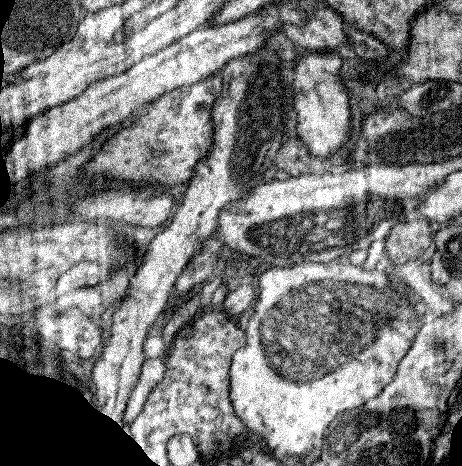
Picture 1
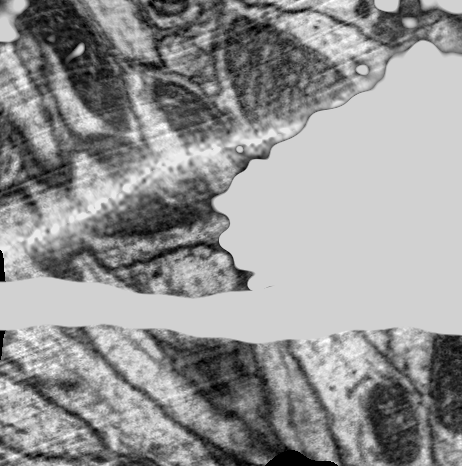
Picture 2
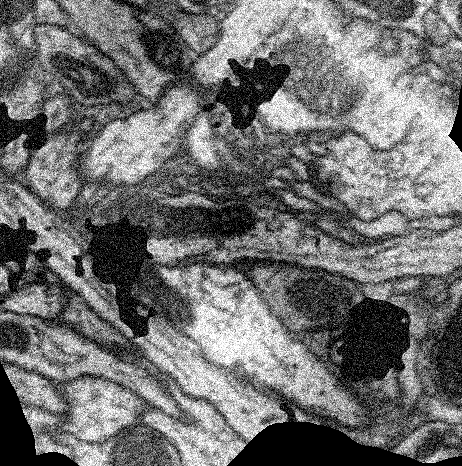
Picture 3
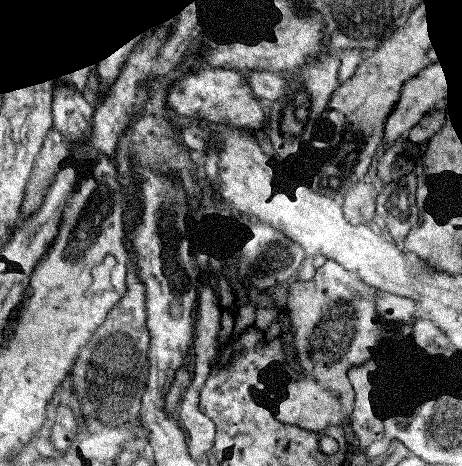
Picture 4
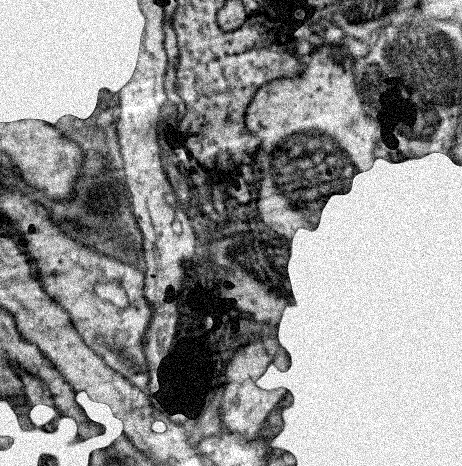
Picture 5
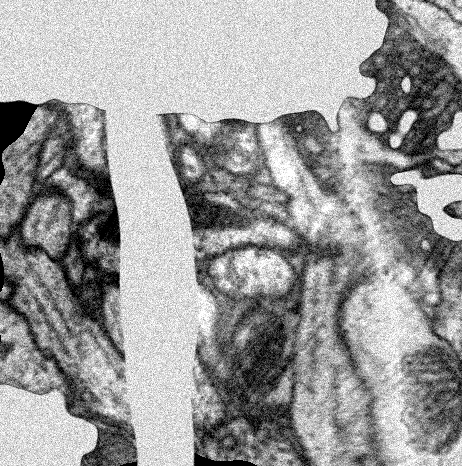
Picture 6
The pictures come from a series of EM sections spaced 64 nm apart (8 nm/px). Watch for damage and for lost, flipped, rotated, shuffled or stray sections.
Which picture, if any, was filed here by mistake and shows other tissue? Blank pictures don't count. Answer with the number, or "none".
none

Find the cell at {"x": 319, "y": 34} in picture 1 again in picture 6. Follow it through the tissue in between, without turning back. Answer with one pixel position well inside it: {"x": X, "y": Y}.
{"x": 48, "y": 227}

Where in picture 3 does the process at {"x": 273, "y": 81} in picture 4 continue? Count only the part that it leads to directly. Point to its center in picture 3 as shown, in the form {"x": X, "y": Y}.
{"x": 54, "y": 117}

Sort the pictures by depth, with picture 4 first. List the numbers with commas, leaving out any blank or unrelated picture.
4, 3, 5, 1, 2, 6

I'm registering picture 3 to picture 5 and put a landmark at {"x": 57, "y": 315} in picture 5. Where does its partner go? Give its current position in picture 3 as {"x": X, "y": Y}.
{"x": 202, "y": 351}

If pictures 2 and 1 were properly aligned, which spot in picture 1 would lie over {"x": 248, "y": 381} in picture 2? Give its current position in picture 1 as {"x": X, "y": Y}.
{"x": 105, "y": 166}

